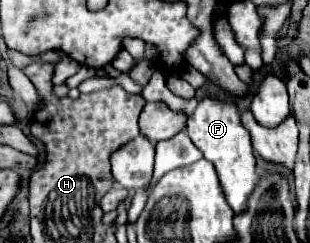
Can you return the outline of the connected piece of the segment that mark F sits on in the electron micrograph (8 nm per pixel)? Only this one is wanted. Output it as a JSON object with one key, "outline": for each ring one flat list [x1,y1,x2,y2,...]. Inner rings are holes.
{"outline":[[204,95,200,103,196,105,194,113,188,115,188,137,192,143,204,153,208,161,216,167,216,173,220,177,220,185,224,189,228,205,238,213,246,207,246,199,252,193,254,185,258,183,256,173,256,159,250,145,250,133,240,123,240,111,236,101,232,99,214,99,210,95]]}

